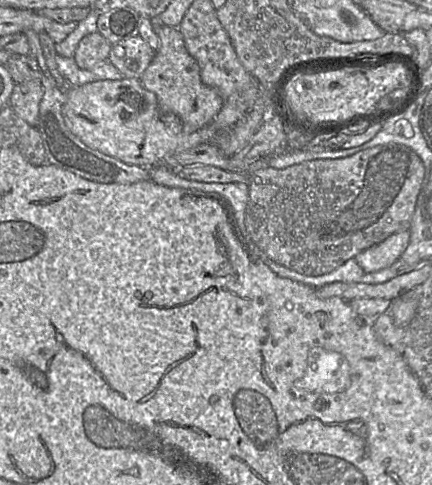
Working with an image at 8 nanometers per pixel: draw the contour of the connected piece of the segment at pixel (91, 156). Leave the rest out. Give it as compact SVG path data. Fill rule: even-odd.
M30 29L22 33L28 38L30 45L29 56L37 61L40 70L43 72L41 84L44 94L40 102L39 116L35 128L41 136L47 162L70 171L77 176L98 183L134 184L140 181L150 180L149 170L146 167L124 163L115 157L90 148L67 128L62 115L65 90L59 88L55 80L47 72L46 62L39 41L39 34Z

